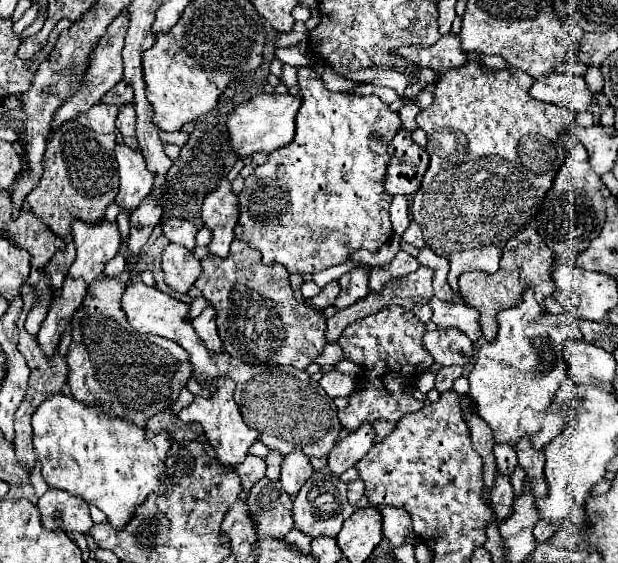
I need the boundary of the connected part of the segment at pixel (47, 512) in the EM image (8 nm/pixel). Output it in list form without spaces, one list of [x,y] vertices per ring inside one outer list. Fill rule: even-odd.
[[[49,489],[41,499],[39,499],[39,509],[41,517],[47,529],[65,529],[65,531],[79,531],[87,535],[93,527],[91,515],[89,515],[89,505],[81,497],[75,497],[63,489]],[[55,513],[61,513],[61,521],[55,519]]]

